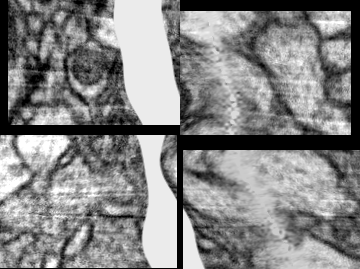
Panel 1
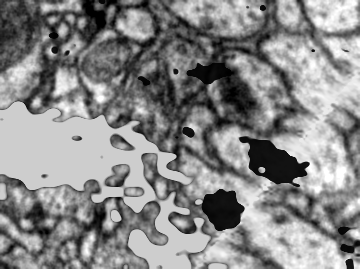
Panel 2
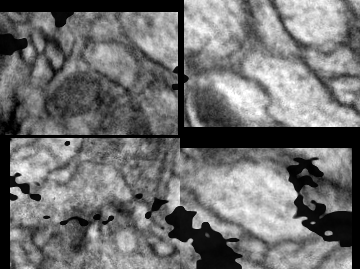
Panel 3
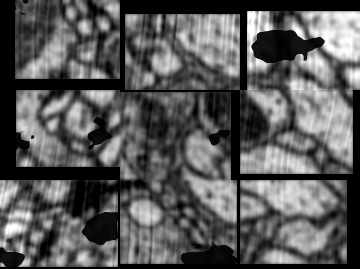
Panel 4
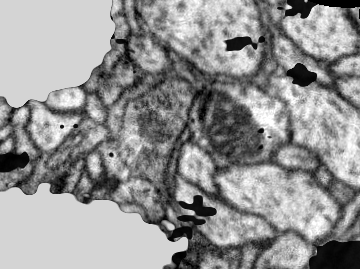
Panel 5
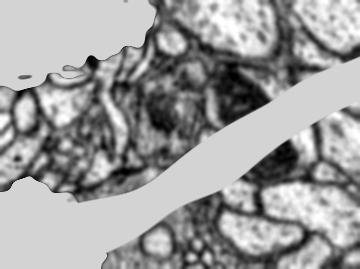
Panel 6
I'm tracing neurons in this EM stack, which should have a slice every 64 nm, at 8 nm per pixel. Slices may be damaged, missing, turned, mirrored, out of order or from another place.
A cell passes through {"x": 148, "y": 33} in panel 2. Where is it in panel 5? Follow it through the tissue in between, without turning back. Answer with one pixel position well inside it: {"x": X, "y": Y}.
{"x": 144, "y": 52}

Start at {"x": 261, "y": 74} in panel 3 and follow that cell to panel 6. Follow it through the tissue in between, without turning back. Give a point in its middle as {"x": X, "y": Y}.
{"x": 347, "y": 142}

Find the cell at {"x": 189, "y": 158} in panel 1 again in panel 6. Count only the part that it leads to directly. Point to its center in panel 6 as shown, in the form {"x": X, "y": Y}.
{"x": 241, "y": 196}

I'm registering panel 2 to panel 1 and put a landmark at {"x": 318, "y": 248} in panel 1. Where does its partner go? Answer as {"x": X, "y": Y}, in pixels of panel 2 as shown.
{"x": 305, "y": 230}

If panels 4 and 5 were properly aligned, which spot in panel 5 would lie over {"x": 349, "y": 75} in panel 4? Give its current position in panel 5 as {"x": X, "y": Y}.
{"x": 325, "y": 64}

